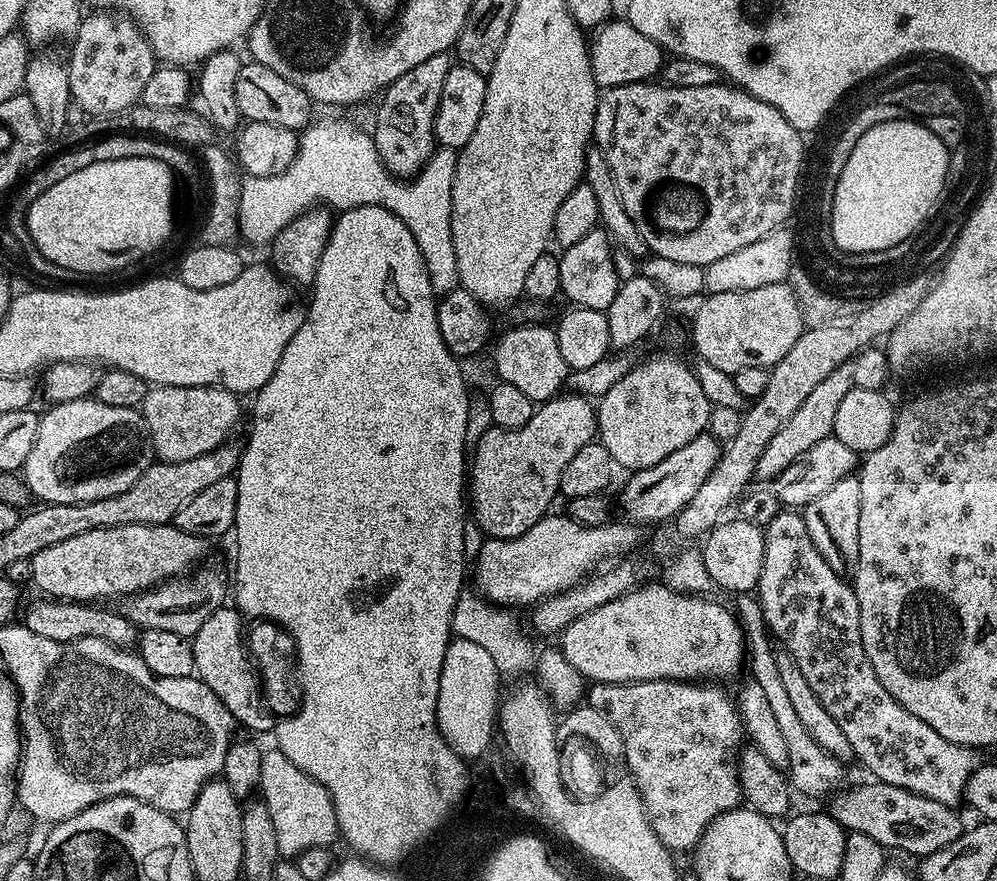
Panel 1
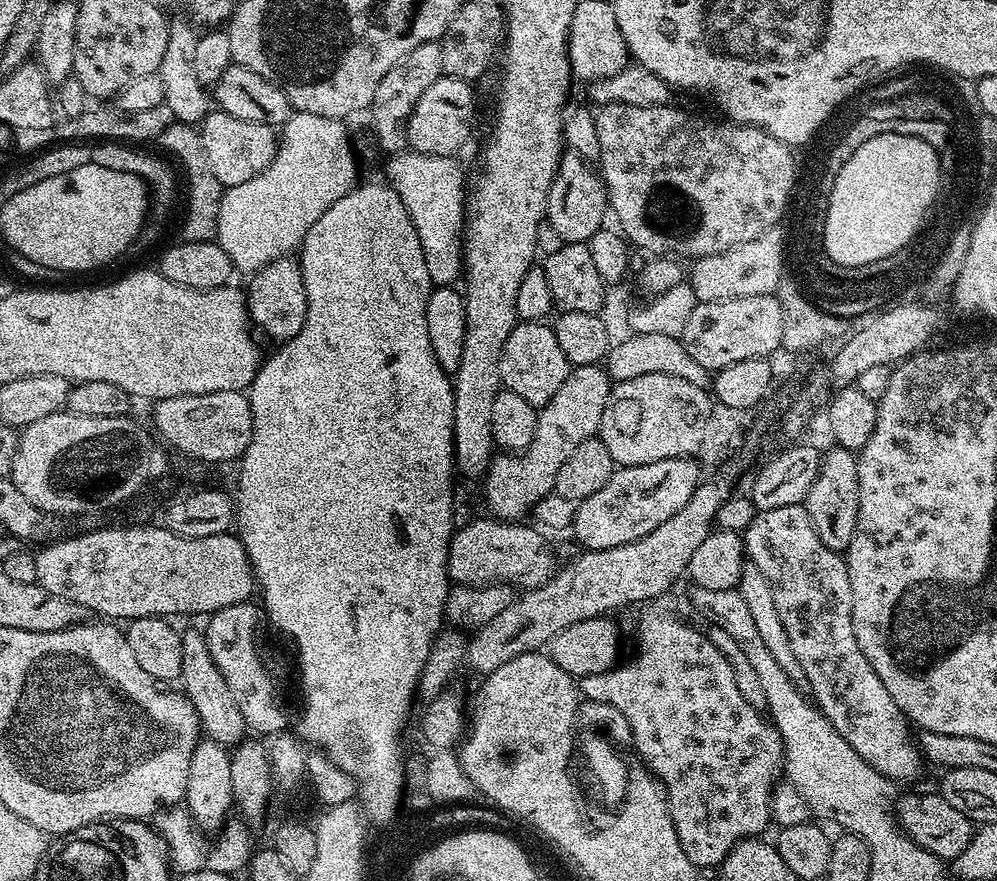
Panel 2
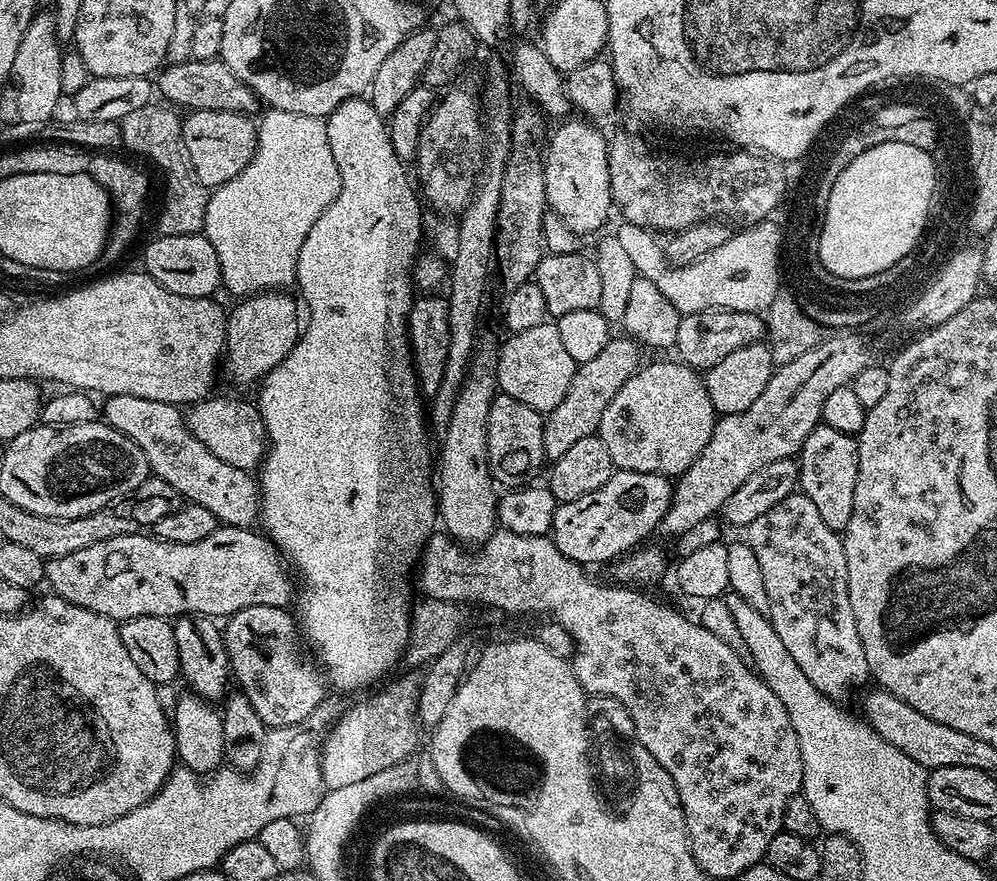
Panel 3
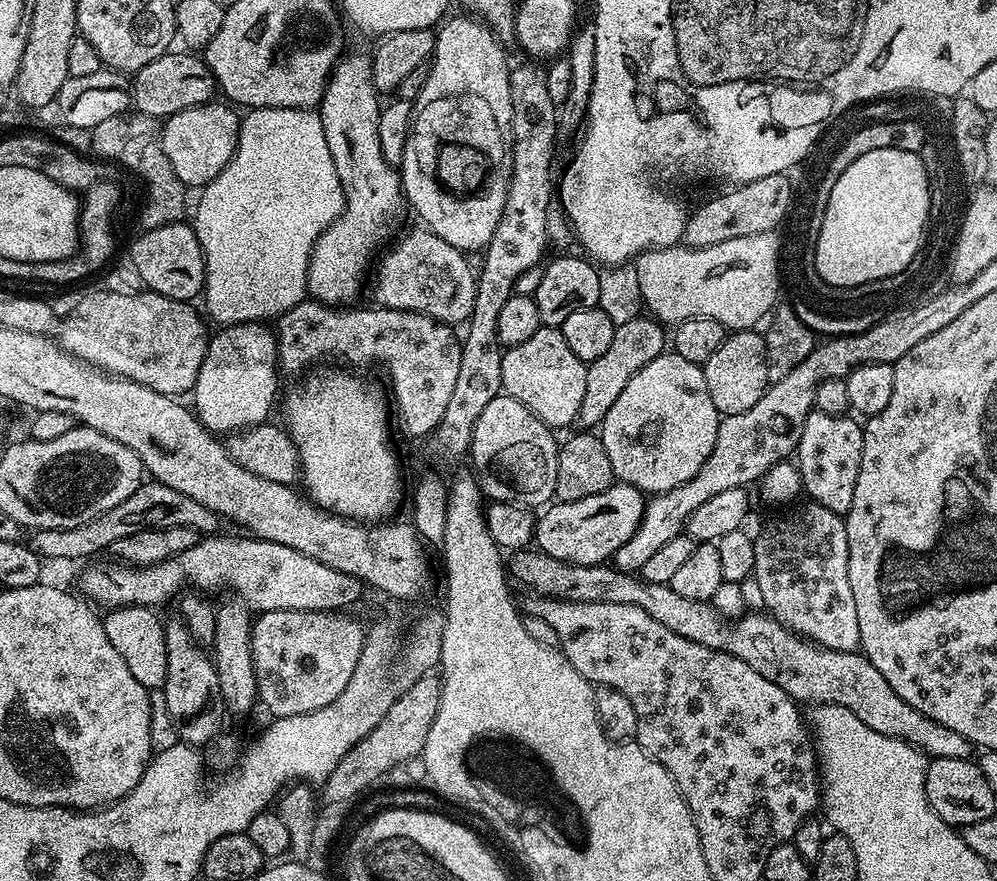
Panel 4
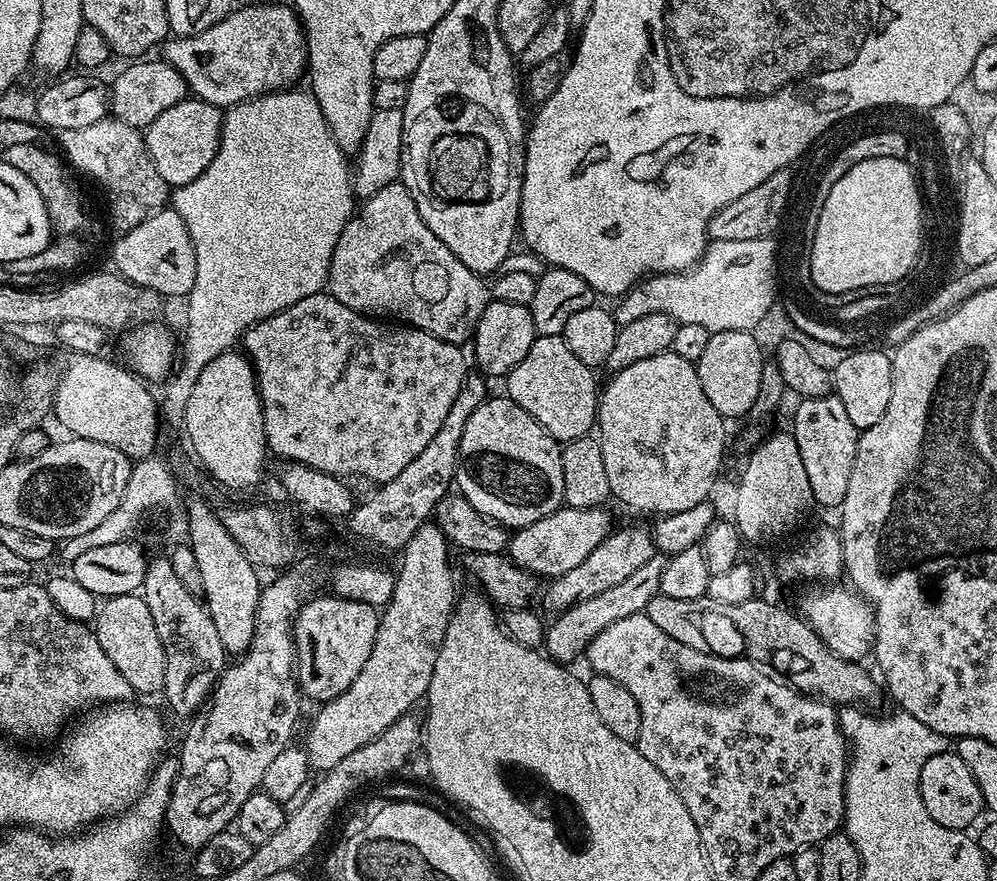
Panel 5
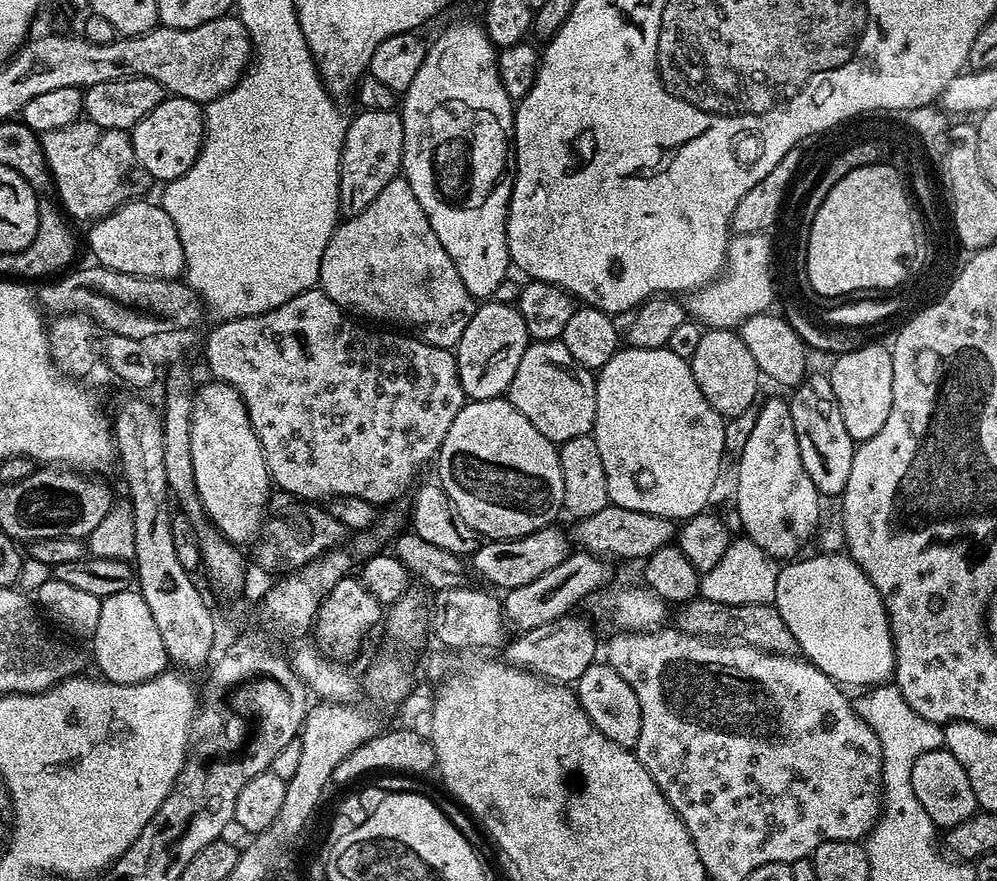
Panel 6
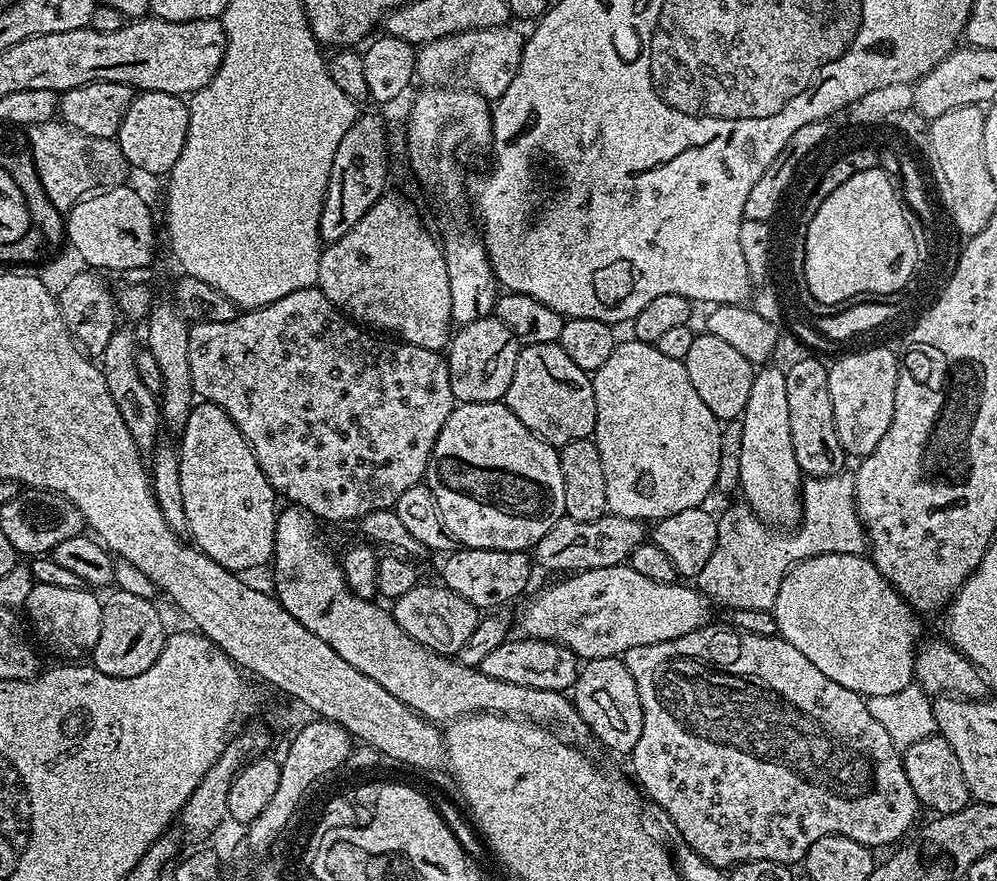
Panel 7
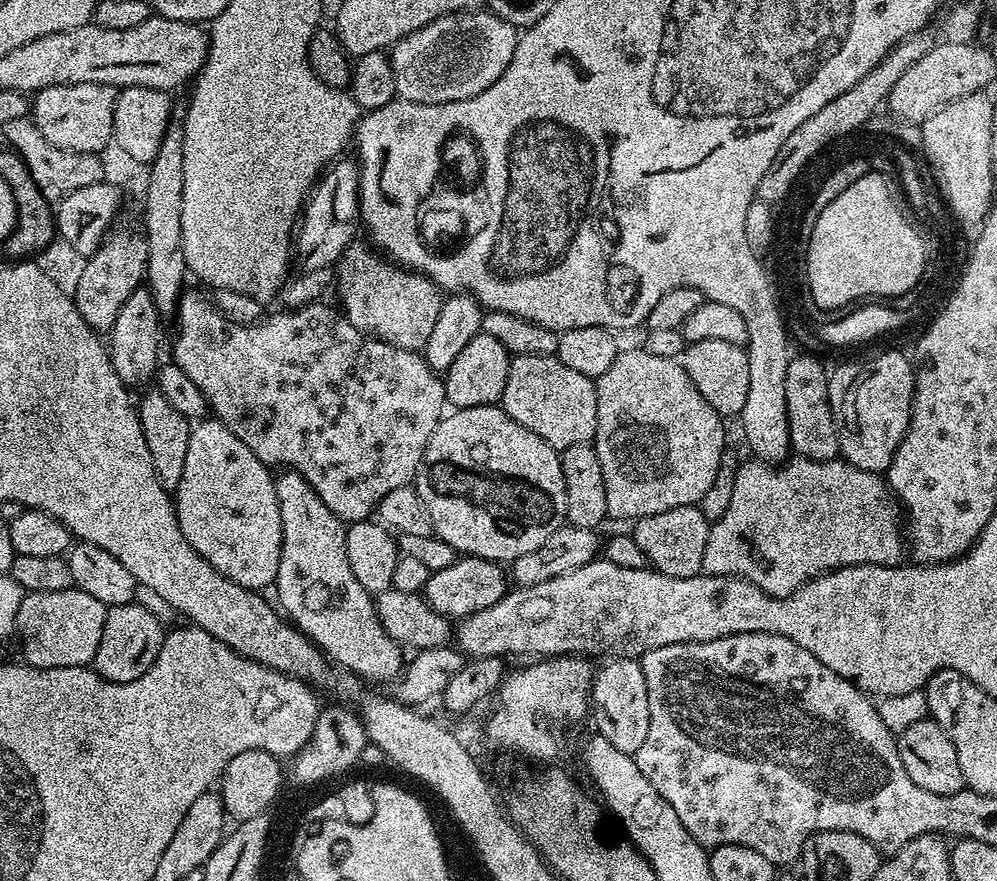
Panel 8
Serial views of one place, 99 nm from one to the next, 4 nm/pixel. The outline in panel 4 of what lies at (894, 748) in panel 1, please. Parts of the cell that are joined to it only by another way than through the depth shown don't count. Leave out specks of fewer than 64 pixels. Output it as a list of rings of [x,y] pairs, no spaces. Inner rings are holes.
[[[805,503],[805,508],[772,520],[754,536],[754,570],[758,586],[762,590],[762,602],[767,615],[799,636],[805,636],[815,644],[839,652],[859,649],[858,610],[854,610],[854,593],[850,591],[850,566],[848,565],[848,539],[845,517],[826,510],[826,506]]]

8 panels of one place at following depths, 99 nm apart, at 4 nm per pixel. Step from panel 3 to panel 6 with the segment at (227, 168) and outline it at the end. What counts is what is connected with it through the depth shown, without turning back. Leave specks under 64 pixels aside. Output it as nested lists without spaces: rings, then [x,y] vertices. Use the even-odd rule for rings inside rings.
[[[165,95],[161,104],[154,106],[146,118],[139,120],[130,130],[134,158],[144,167],[153,181],[167,182],[182,178],[194,164],[204,141],[204,108],[190,98]]]

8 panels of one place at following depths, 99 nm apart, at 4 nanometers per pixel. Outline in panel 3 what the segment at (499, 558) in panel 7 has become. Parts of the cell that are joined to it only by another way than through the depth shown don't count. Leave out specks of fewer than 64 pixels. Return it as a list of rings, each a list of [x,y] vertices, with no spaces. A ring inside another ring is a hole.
[[[613,471],[610,482],[598,486],[594,494],[557,504],[550,533],[552,541],[575,564],[607,565],[643,545],[647,541],[644,539],[659,529],[672,501],[673,487],[673,481],[662,474]]]

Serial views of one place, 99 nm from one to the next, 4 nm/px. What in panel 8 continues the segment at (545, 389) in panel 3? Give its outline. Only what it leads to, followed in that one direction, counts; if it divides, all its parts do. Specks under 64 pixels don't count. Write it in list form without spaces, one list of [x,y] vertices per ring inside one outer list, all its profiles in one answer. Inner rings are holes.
[[[554,354],[551,356],[512,356],[512,365],[506,378],[506,390],[502,394],[500,404],[504,412],[514,422],[526,426],[538,438],[542,438],[550,447],[563,450],[570,446],[586,444],[596,439],[596,380],[586,374],[578,374],[578,370],[570,370],[566,362],[562,362]]]

